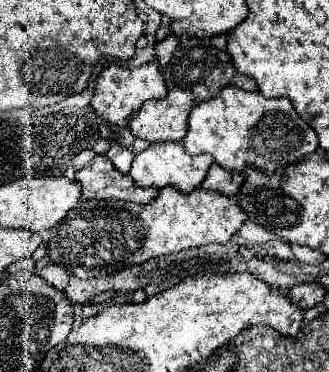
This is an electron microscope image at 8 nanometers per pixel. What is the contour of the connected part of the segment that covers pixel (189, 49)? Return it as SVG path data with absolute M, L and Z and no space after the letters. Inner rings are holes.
M197 37L181 39L171 61L163 69L163 77L167 83L167 97L163 101L145 101L139 113L129 121L129 129L135 133L135 137L141 137L149 143L181 141L187 133L187 117L193 105L209 101L225 85L235 85L245 91L257 91L255 79L237 73L237 69L233 67L231 55L227 51L221 51L213 47L207 39L197 39Z

